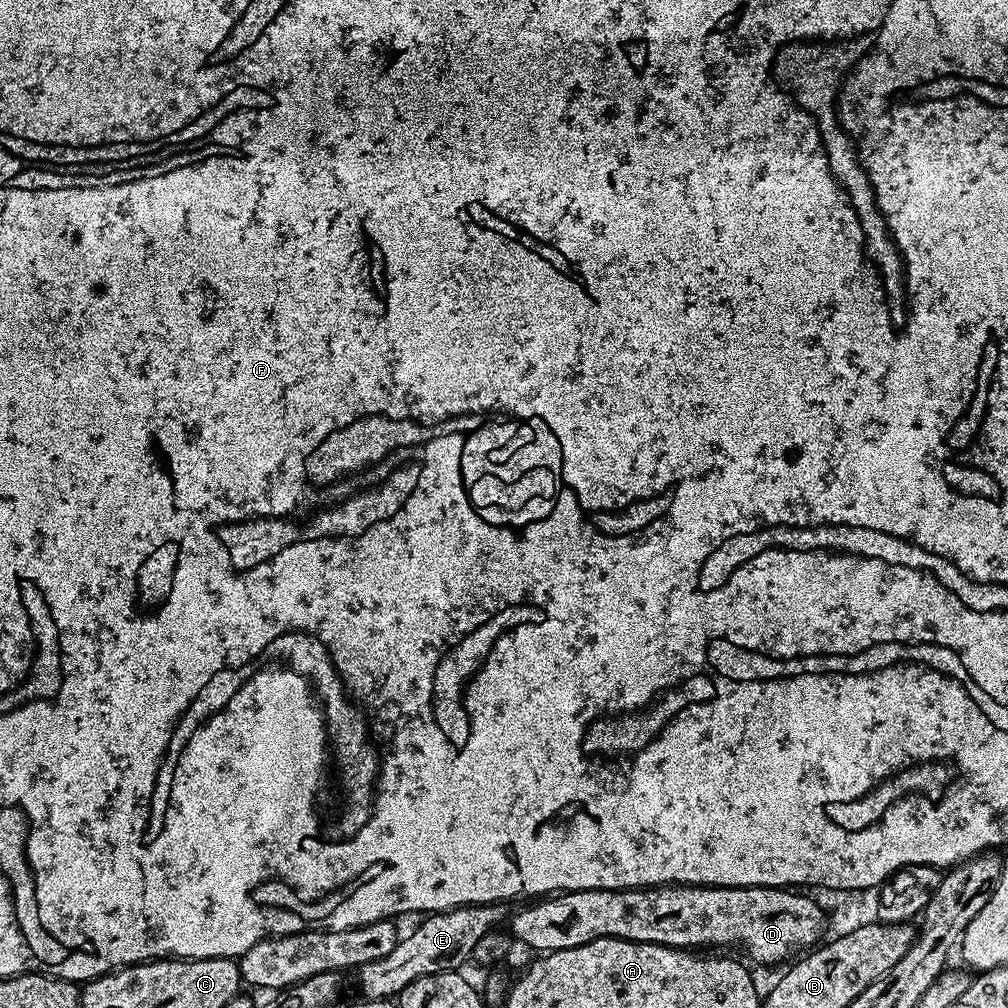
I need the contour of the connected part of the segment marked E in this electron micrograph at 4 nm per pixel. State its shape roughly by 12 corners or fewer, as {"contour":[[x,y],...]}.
{"contour":[[507,903],[434,912],[355,969],[364,1000],[456,970],[509,919]]}

